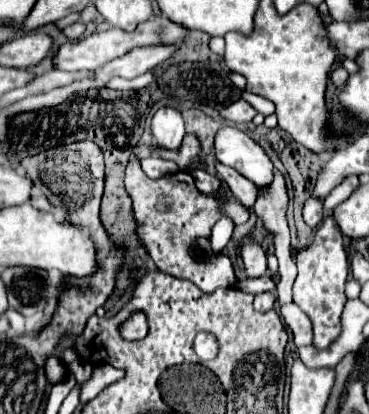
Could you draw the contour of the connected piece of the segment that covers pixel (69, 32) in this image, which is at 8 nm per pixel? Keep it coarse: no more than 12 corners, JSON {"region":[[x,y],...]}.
{"region":[[81,21],[65,27],[63,33],[69,39],[80,40],[85,25]]}

